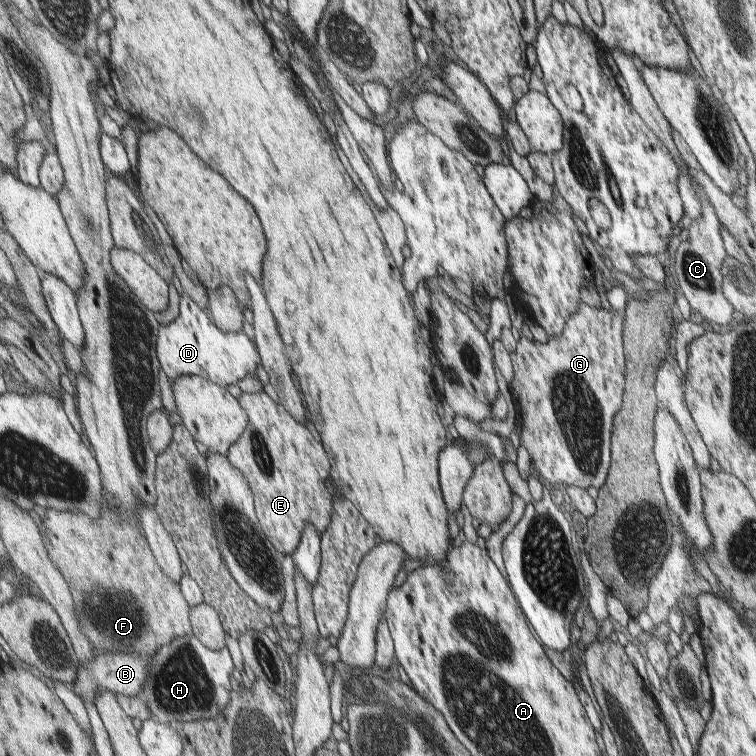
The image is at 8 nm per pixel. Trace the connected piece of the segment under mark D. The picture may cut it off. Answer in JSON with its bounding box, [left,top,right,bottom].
[158,293,263,387]

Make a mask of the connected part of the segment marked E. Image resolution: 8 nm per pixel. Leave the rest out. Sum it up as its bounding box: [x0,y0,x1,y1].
[228,392,335,555]

